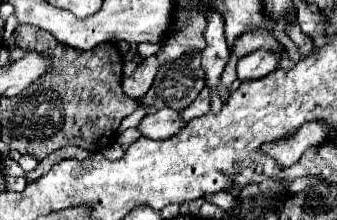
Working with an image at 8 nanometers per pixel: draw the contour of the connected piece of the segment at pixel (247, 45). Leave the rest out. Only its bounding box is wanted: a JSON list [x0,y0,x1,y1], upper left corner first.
[227,29,282,79]

